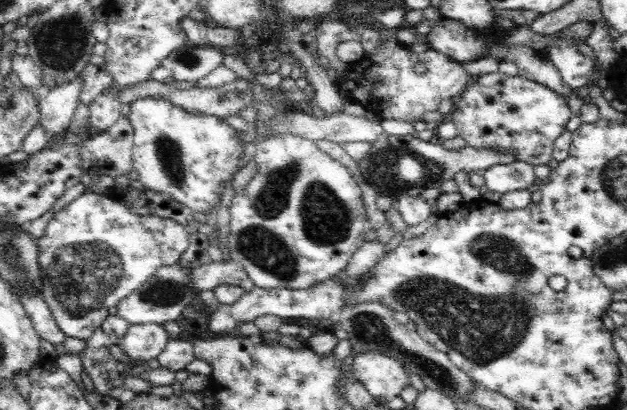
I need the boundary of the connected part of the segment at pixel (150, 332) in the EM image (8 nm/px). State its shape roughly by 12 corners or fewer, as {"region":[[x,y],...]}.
{"region":[[131,324],[114,350],[155,364],[170,338],[161,324]]}

